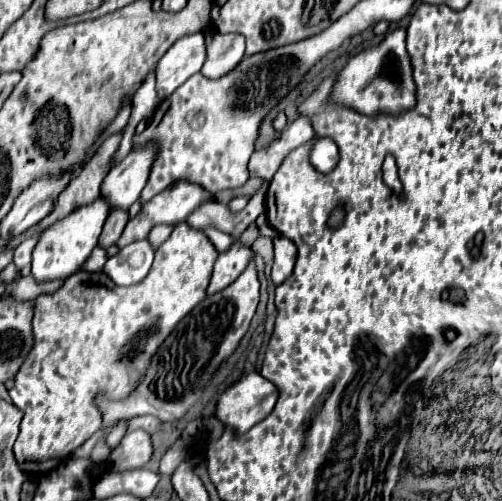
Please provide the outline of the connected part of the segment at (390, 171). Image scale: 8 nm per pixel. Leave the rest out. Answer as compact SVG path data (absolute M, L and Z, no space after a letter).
M385 158L385 164L383 164L383 180L385 184L395 192L395 194L401 194L401 182L397 178L397 166L395 166L395 160L393 158Z

